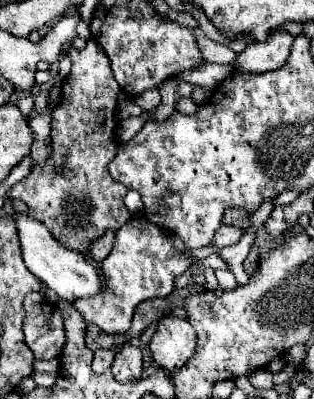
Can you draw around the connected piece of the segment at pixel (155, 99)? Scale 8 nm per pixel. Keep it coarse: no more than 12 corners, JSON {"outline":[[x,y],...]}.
{"outline":[[157,89],[137,95],[135,101],[143,111],[151,111],[161,103]]}

